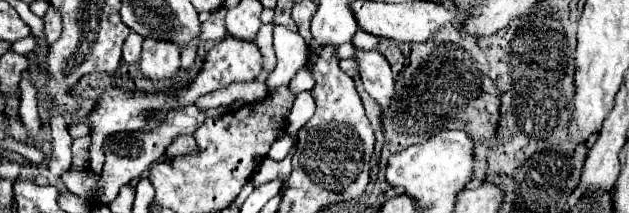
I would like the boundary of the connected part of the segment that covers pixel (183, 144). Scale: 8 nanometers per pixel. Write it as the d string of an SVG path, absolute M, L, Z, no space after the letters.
M186 134L186 136L178 136L178 138L174 140L174 144L168 146L166 154L168 154L168 156L182 156L182 154L188 152L190 148L194 148L194 138L192 138L190 134Z

